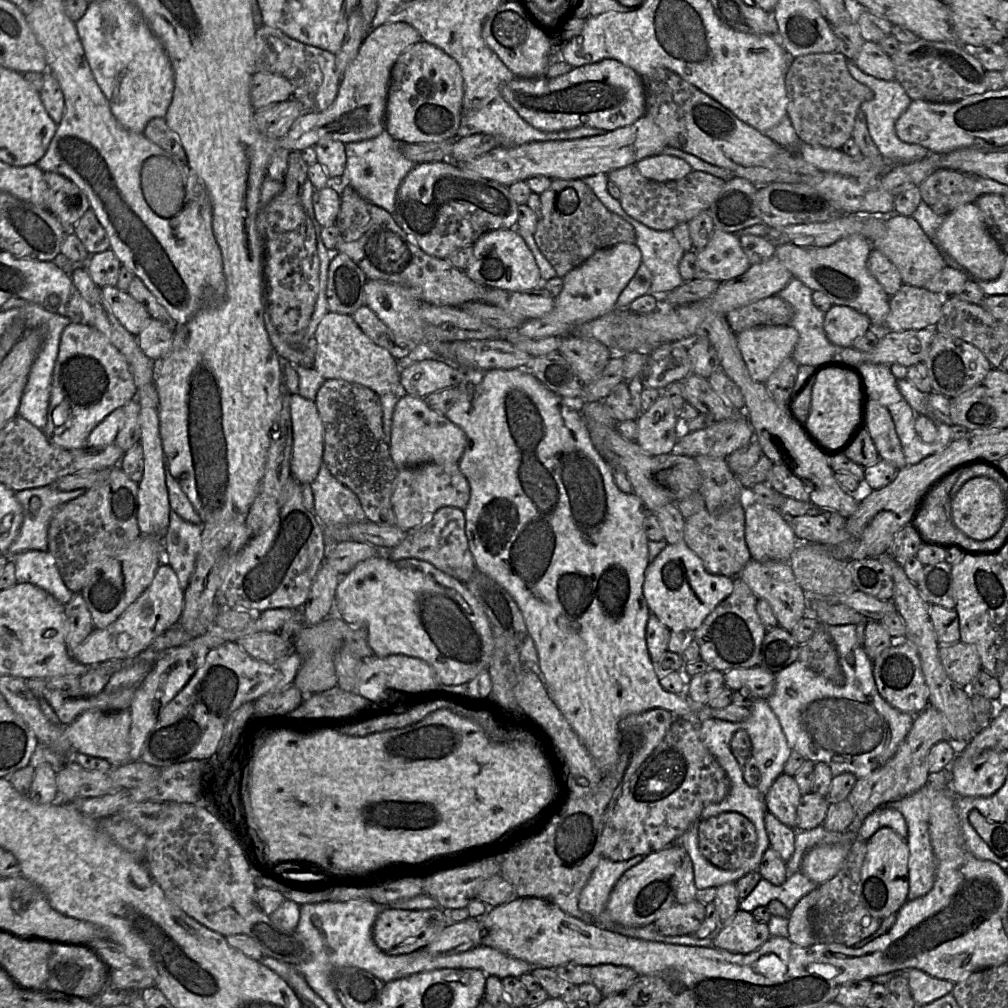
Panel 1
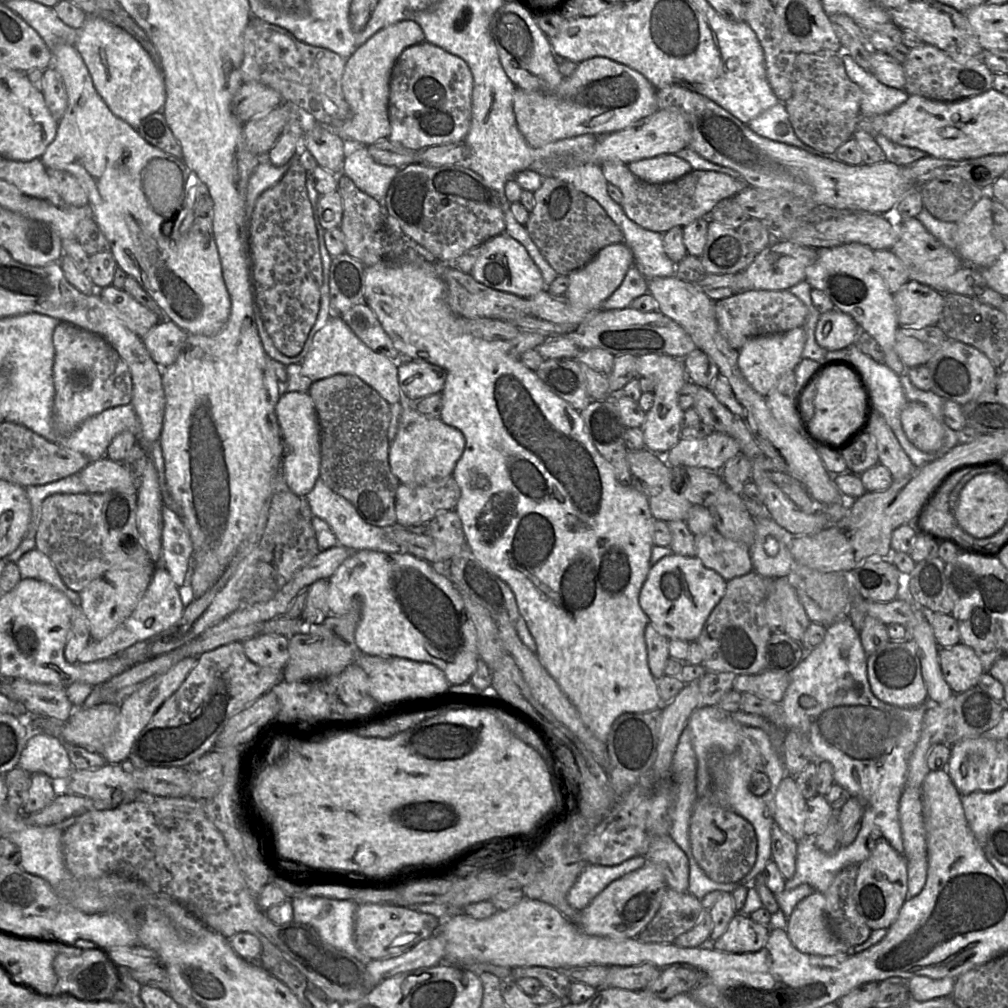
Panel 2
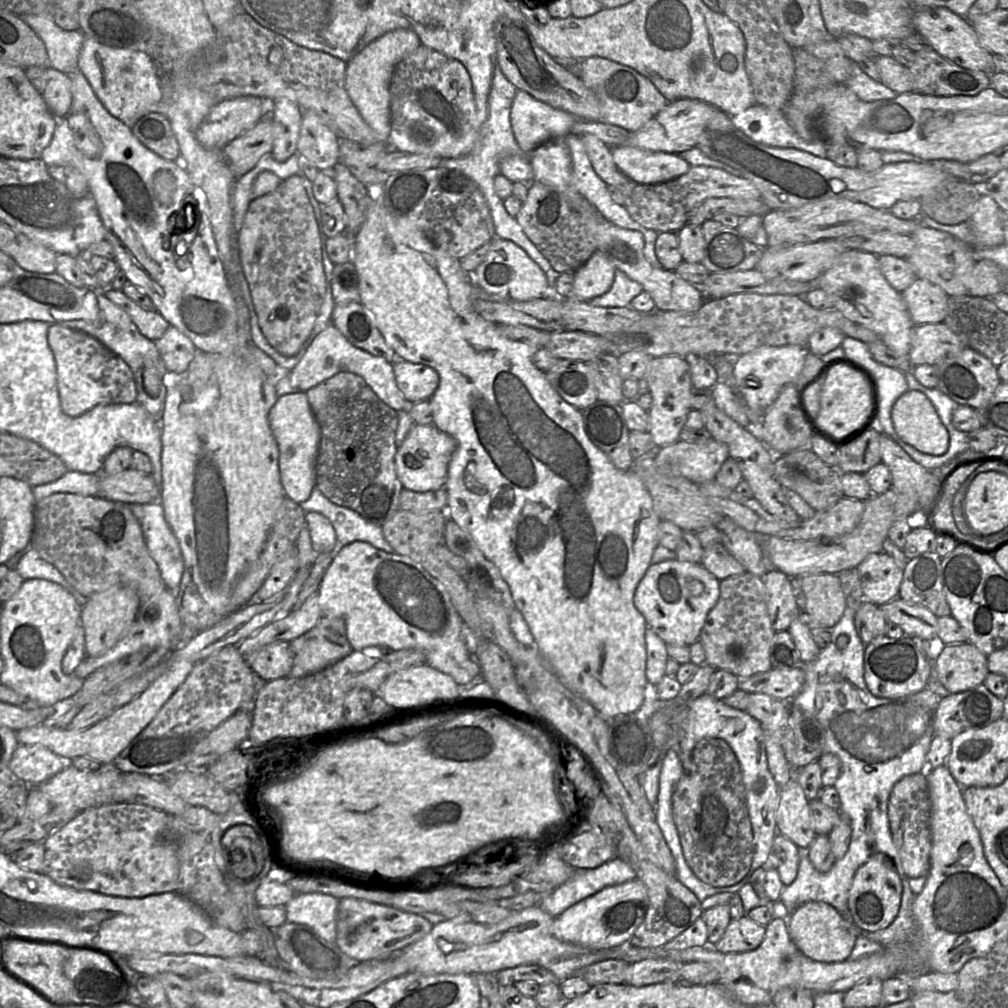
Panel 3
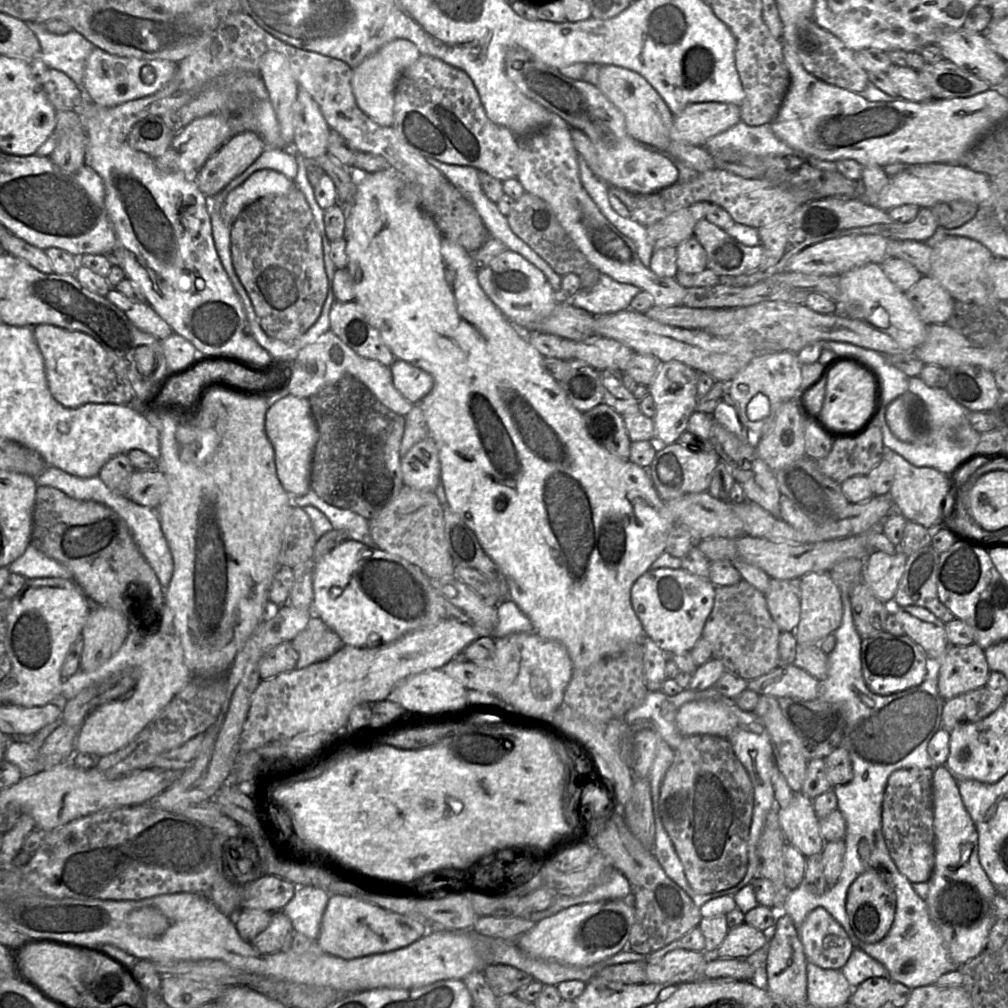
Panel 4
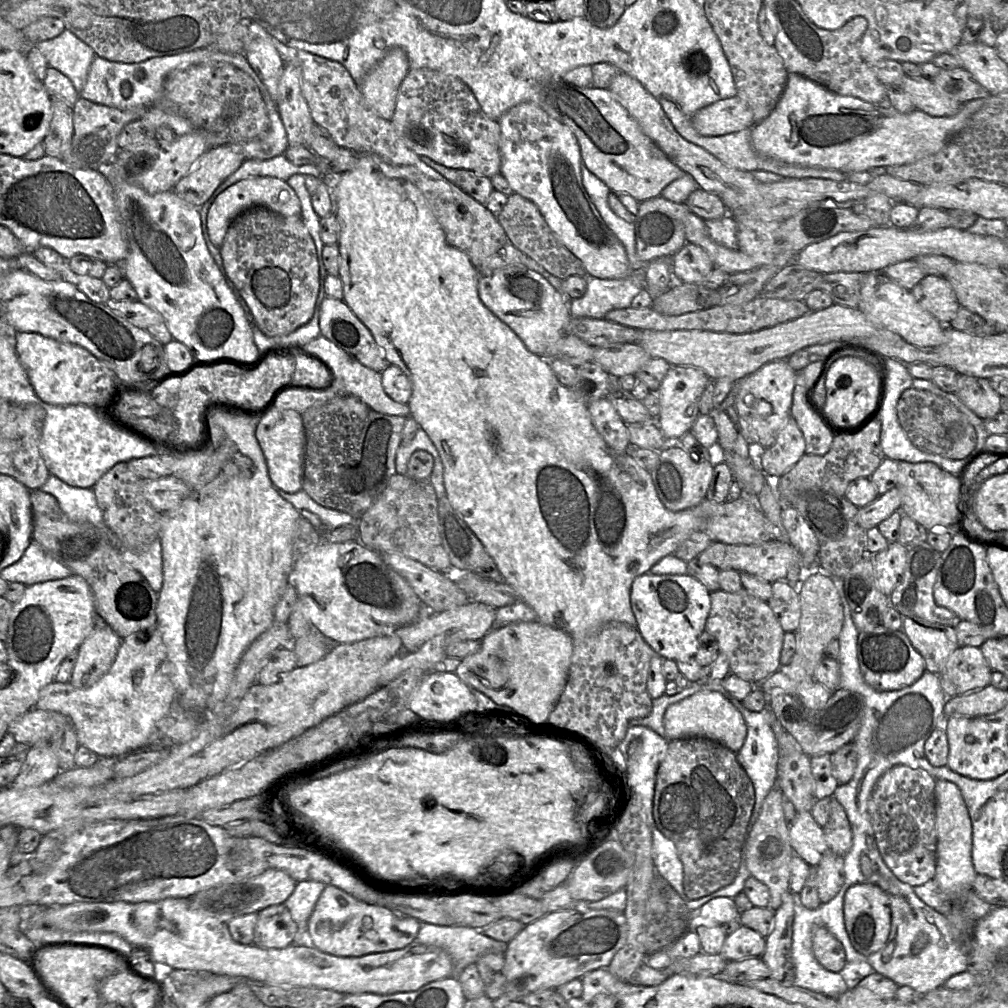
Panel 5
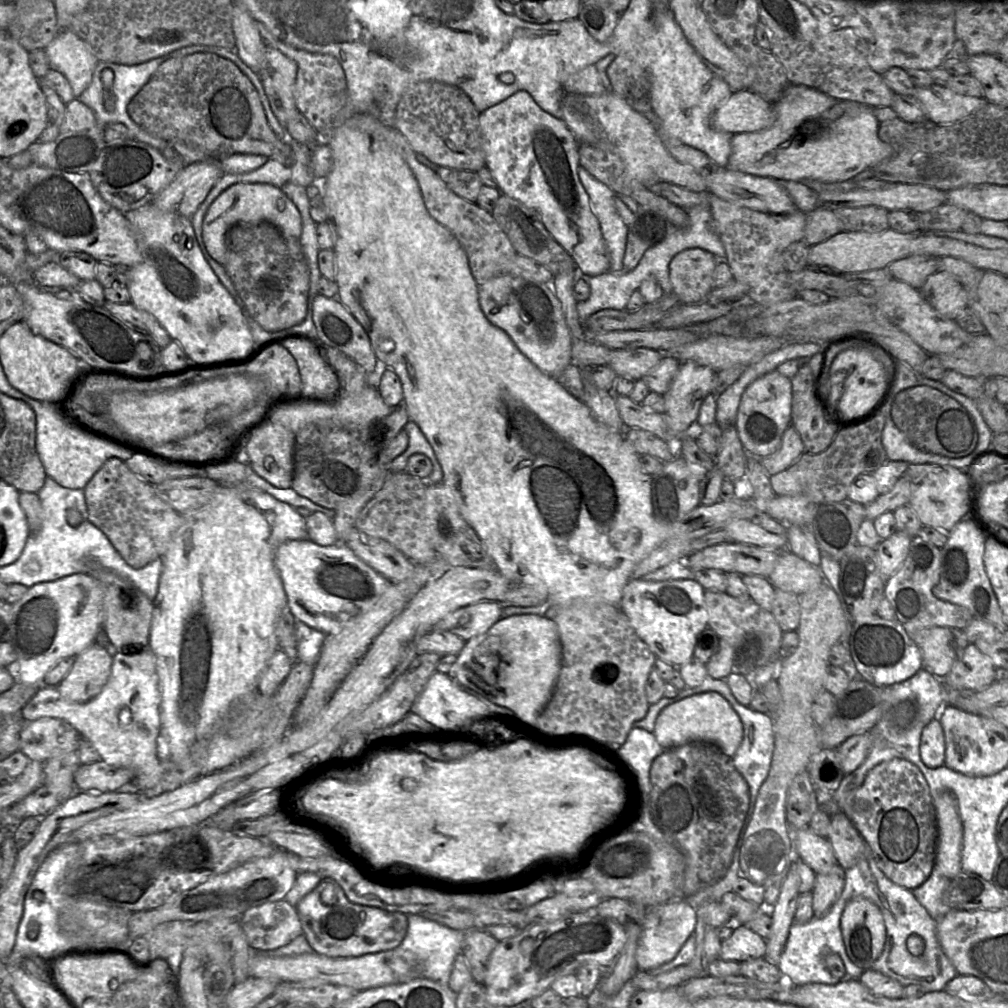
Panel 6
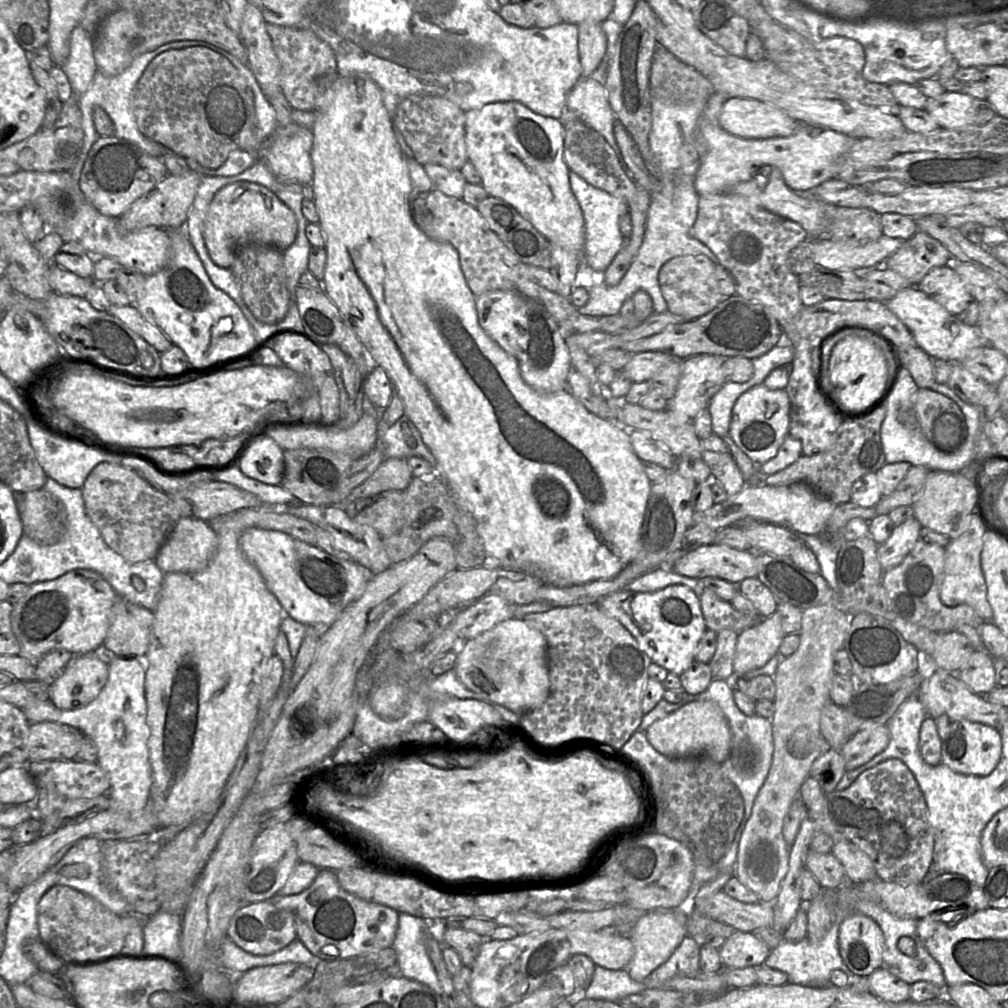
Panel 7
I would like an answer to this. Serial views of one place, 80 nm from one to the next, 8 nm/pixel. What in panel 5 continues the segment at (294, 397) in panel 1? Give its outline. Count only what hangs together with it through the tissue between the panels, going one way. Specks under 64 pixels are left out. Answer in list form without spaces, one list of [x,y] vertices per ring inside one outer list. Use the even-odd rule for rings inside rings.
[[[274,405],[266,408],[256,428],[256,438],[275,487],[286,493],[301,491],[306,445],[302,413],[292,409],[278,409]]]

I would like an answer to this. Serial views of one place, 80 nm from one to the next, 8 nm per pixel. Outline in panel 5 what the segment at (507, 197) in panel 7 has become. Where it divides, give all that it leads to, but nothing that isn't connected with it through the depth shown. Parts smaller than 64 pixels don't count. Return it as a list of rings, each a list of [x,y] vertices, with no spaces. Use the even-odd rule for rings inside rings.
[[[523,102],[520,103],[506,113],[504,113],[498,120],[500,126],[500,141],[499,150],[501,155],[501,168],[500,174],[507,180],[513,193],[518,194],[530,201],[532,201],[541,212],[545,221],[555,234],[555,236],[583,263],[587,275],[595,276],[602,279],[623,279],[628,277],[633,272],[627,253],[623,244],[612,232],[612,230],[606,225],[598,210],[591,201],[587,191],[585,190],[582,178],[581,178],[581,152],[579,149],[578,142],[572,133],[572,131],[564,124],[555,119],[552,119],[546,114],[546,112],[536,103]]]

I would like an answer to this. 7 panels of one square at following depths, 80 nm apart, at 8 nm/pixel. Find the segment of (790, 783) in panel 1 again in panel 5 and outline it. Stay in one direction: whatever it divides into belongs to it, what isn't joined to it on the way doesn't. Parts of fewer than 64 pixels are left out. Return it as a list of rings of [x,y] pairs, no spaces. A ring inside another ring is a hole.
[[[811,811],[796,814],[789,823],[789,837],[794,853],[811,867],[817,867],[829,851],[823,828],[815,821]]]

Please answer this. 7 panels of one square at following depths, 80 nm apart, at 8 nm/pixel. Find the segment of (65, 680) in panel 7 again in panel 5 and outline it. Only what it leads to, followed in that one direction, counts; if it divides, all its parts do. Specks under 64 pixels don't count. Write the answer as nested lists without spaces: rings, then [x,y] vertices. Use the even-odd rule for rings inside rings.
[[[99,621],[78,648],[69,682],[79,689],[86,689],[97,683],[111,668],[121,643],[122,639],[114,630]]]

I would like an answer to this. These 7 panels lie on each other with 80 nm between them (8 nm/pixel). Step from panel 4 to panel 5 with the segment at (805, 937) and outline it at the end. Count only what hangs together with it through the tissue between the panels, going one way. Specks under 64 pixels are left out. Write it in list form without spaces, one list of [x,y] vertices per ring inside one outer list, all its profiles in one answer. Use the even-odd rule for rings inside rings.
[[[825,926],[815,930],[812,946],[815,958],[826,970],[840,972],[847,963],[843,945]]]

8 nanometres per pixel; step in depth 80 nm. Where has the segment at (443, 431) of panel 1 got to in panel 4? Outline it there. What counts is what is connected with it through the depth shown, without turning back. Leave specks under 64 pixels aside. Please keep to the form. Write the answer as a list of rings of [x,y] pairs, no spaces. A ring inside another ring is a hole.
[[[430,437],[414,444],[400,459],[404,485],[426,491],[434,491],[441,482],[439,449]]]

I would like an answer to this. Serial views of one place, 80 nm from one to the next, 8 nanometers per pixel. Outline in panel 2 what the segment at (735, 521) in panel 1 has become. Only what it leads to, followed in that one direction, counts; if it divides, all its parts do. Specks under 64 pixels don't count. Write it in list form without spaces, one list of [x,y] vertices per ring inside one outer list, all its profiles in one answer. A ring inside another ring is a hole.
[[[715,528],[695,536],[696,557],[703,565],[729,581],[750,573],[753,569],[750,548],[724,538]]]

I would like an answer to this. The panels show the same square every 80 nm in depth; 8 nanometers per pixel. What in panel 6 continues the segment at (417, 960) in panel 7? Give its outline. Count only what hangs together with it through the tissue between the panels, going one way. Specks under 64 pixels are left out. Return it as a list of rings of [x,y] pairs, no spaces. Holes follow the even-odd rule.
[[[407,915],[408,929],[400,948],[414,953],[423,963],[423,978],[448,984],[455,958],[461,954],[464,932],[428,920],[422,915]]]

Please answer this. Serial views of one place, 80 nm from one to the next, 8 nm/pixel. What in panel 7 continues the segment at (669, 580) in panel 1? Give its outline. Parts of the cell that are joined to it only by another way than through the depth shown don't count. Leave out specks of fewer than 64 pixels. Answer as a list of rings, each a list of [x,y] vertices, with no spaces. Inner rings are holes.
[[[669,585],[649,593],[622,589],[601,598],[597,605],[632,634],[653,663],[664,667],[668,672],[680,676],[695,661],[700,639],[707,627],[700,598],[690,587]]]

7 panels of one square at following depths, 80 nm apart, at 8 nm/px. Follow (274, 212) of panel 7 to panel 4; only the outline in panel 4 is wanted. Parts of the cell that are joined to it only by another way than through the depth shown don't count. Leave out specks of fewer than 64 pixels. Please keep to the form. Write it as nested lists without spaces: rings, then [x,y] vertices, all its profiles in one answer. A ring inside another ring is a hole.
[[[270,169],[258,170],[226,195],[220,208],[221,217],[227,225],[232,225],[251,203],[267,195],[285,195],[294,187],[294,182],[282,173]]]

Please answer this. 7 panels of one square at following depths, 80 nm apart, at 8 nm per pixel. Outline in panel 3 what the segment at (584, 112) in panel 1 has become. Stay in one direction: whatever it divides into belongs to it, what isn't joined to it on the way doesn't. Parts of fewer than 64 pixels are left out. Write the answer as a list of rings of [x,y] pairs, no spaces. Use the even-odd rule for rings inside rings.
[[[589,57],[583,61],[580,79],[599,100],[597,122],[619,126],[630,133],[641,129],[667,105],[667,100],[653,83],[631,67],[602,57]],[[518,90],[514,97],[510,117],[514,137],[525,153],[550,140],[566,137],[579,120],[522,90]]]

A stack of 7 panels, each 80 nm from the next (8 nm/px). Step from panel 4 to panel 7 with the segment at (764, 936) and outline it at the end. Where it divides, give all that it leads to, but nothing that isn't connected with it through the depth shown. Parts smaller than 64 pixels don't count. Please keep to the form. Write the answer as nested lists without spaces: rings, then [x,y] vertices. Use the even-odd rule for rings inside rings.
[[[736,930],[719,948],[724,967],[744,968],[763,964],[770,947],[755,932]]]

